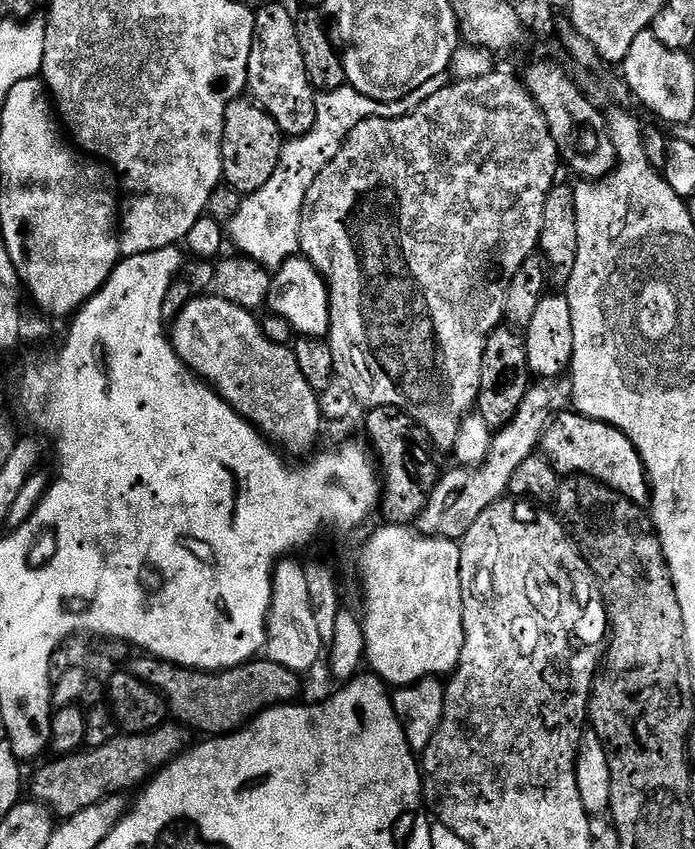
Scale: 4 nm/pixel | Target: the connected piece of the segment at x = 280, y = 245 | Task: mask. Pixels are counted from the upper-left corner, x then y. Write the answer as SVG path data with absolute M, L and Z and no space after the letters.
M345 86L317 95L314 126L301 136L293 136L280 151L278 166L270 174L270 182L262 190L247 193L238 206L238 214L226 226L226 236L236 247L235 251L248 256L264 268L275 270L300 252L300 219L302 206L314 178L326 170L326 166L342 150L348 136L358 126L370 118L388 118L394 105L390 102L375 101L374 107L368 105L366 94Z

